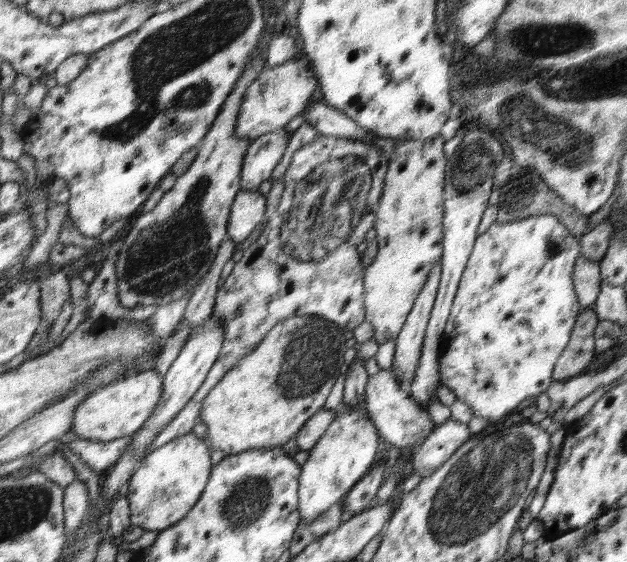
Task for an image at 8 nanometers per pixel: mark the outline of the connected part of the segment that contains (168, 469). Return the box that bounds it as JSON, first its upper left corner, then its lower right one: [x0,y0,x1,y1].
[124,432,212,532]

